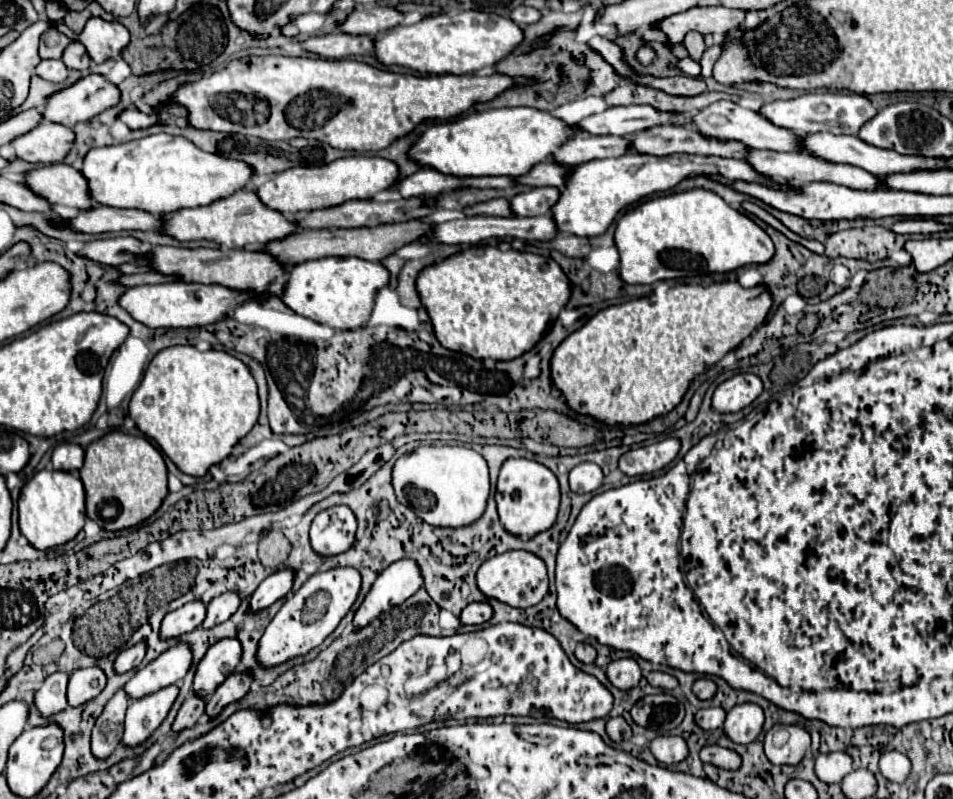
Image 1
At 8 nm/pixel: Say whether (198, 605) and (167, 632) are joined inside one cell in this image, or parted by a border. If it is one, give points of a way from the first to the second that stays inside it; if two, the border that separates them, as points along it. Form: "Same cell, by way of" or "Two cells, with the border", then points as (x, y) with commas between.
Same cell, by way of (168, 631)

